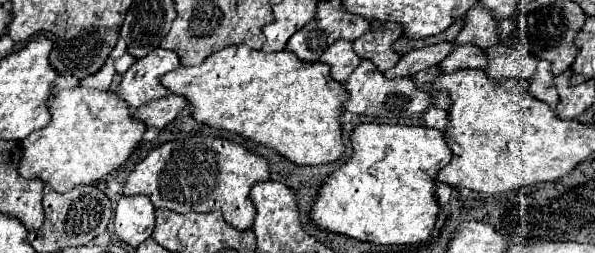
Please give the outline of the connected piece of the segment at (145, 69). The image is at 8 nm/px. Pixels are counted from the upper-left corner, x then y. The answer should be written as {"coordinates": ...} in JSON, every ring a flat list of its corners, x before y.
{"coordinates":[[165,49,151,51,145,59,137,59,127,69,127,73,123,75,117,87,117,95,127,103,127,107,133,107,133,109,153,99,161,99,169,91,161,87,159,77,177,67,179,67,179,59,175,51,165,51]]}

